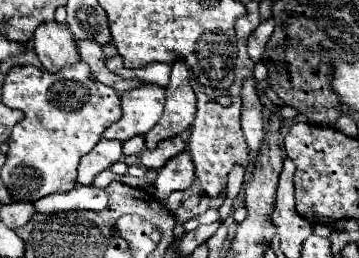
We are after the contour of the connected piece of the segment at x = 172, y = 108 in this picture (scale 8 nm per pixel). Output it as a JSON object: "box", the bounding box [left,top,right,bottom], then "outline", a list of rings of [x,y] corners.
{"box":[144,60,196,150],"outline":[[[182,60],[174,62],[170,84],[166,88],[166,106],[160,122],[144,136],[146,148],[154,150],[158,142],[188,130],[196,114],[196,96],[190,86],[190,72]]]}

